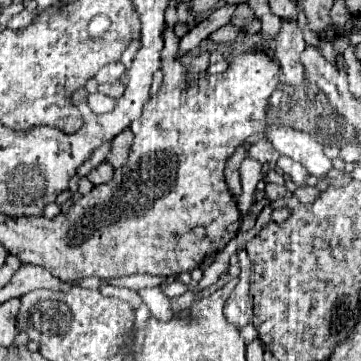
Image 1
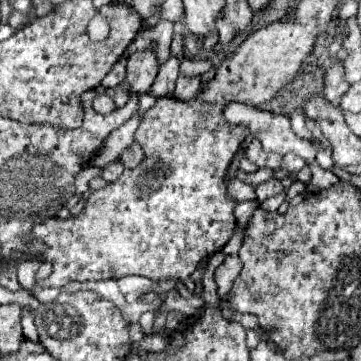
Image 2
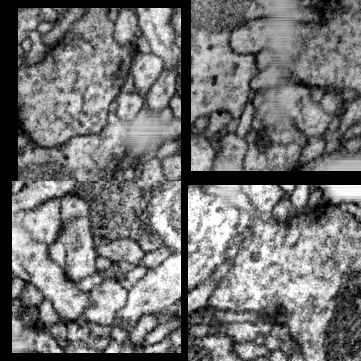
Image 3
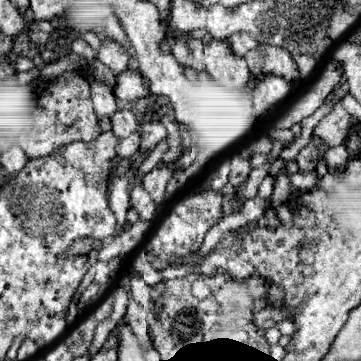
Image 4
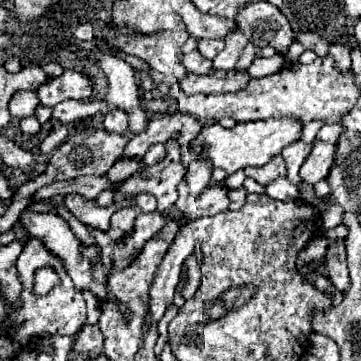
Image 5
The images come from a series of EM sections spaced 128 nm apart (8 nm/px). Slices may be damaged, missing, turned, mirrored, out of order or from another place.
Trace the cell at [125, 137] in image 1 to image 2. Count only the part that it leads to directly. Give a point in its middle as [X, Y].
[132, 158]

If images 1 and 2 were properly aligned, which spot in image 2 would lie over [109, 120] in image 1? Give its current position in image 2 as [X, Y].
[109, 120]

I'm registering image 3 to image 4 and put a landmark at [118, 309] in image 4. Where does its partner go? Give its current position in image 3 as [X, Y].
[318, 116]

